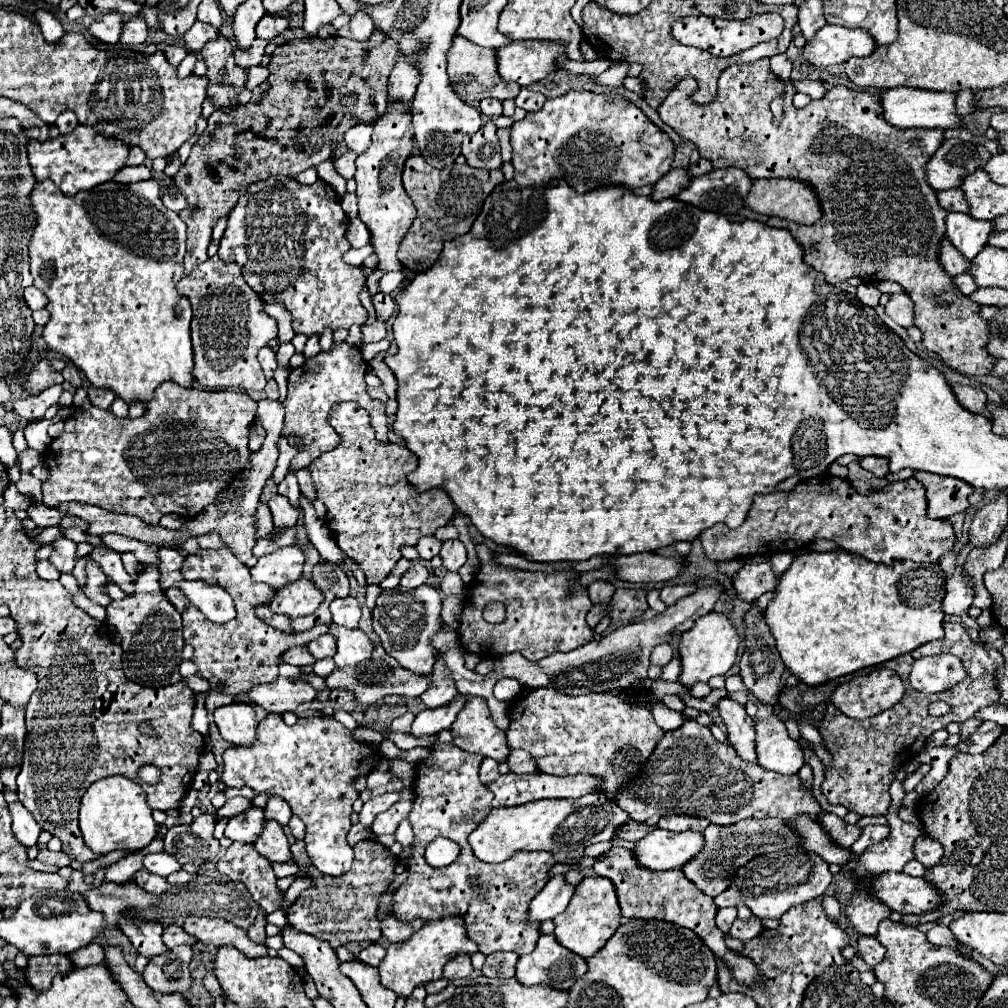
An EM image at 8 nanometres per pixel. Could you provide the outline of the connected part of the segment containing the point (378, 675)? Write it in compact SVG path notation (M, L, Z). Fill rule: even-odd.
M385 656L381 660L367 660L367 662L361 662L357 666L349 666L349 668L335 668L325 678L327 690L335 690L335 688L349 690L355 696L355 700L359 700L363 704L375 704L389 694L401 694L407 698L421 696L429 688L429 684L431 684L431 676L417 676L417 674L407 672L405 668L401 668L397 664L397 660L393 656Z

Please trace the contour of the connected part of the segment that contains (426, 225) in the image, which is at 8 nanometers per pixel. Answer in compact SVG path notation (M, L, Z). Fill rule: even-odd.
M411 156L403 170L403 186L417 208L417 218L403 236L397 258L411 272L425 272L437 262L443 244L455 236L467 234L481 212L485 198L505 180L501 170L477 170L469 164L453 164L449 168L431 168L421 156Z

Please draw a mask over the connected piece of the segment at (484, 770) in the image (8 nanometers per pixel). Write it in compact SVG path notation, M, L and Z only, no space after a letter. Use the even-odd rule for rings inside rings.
M485 758L483 760L483 764L481 764L481 770L479 770L479 774L481 774L481 782L483 784L491 784L493 780L497 780L499 778L499 770L497 770L497 762L495 760L491 760L491 758Z

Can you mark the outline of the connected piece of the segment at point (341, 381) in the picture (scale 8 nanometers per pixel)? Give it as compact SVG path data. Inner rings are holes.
M347 342L335 344L329 350L319 352L317 356L305 360L303 366L291 370L289 382L287 382L289 394L287 394L285 402L283 402L283 406L287 410L287 416L285 416L285 424L283 424L281 436L285 436L285 438L297 436L299 438L299 446L303 446L303 450L297 456L293 456L289 472L297 472L301 468L307 468L319 454L339 446L341 438L329 426L327 416L329 416L331 406L337 404L337 402L343 402L343 400L353 400L359 406L363 406L369 412L369 416L371 416L371 426L377 432L377 440L379 442L387 442L389 428L387 428L385 404L379 402L379 400L373 400L367 394L367 390L365 390L367 384L363 380L365 372L367 372L365 358L361 356L357 346L349 346Z

